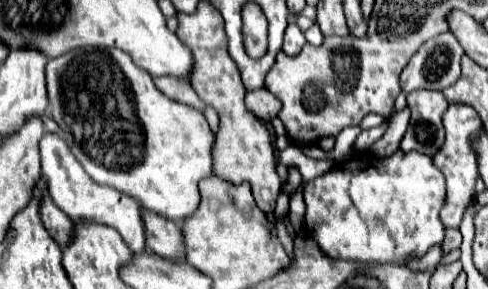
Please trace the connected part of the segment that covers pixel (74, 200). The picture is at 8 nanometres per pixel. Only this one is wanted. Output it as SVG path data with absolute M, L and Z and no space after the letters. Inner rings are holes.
M45 133L39 141L41 149L41 175L47 185L47 191L55 205L65 211L73 221L89 219L103 225L117 229L123 241L131 247L133 253L145 249L145 235L143 235L143 221L141 221L141 207L129 195L115 191L107 185L97 185L79 165L79 161L71 155L67 143L57 133Z

